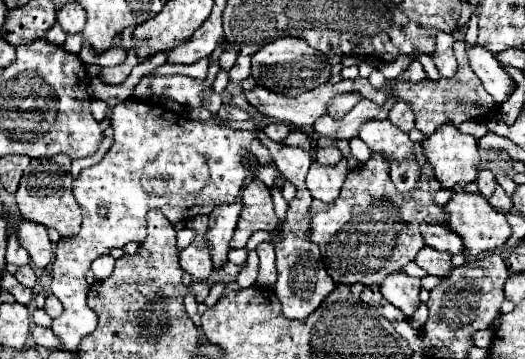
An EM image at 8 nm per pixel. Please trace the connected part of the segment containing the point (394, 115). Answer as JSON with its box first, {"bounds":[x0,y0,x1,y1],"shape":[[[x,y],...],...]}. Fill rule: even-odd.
{"bounds":[388,100,414,132],"shape":[[[400,100],[400,102],[394,104],[394,108],[388,114],[388,120],[394,126],[398,126],[402,132],[410,132],[414,128],[414,114],[412,114],[410,106],[404,100]]]}

